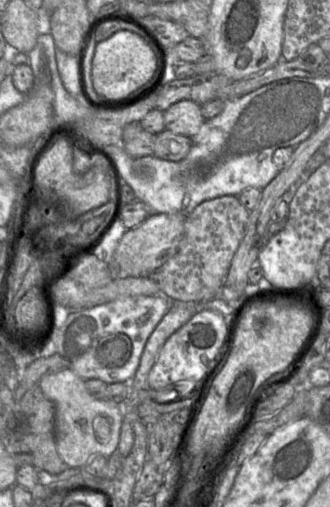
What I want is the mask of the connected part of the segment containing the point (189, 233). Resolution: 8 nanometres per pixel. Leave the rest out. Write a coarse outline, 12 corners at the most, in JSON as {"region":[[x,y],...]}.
{"region":[[237,196],[202,202],[152,277],[173,302],[219,296],[246,233]]}

